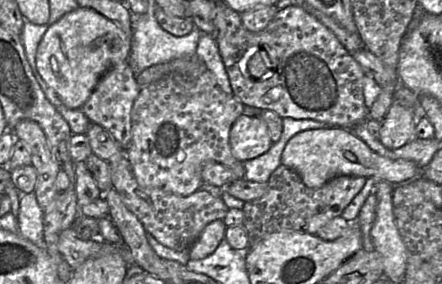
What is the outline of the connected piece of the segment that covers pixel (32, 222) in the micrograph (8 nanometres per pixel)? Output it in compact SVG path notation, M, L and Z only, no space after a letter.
M35 192L22 194L17 219L18 233L36 246L45 248L43 211Z

